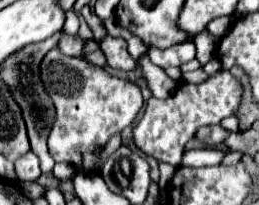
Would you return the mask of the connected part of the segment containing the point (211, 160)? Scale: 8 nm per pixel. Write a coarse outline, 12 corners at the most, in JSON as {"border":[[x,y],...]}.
{"border":[[197,148],[183,153],[181,166],[219,164],[229,149]]}

